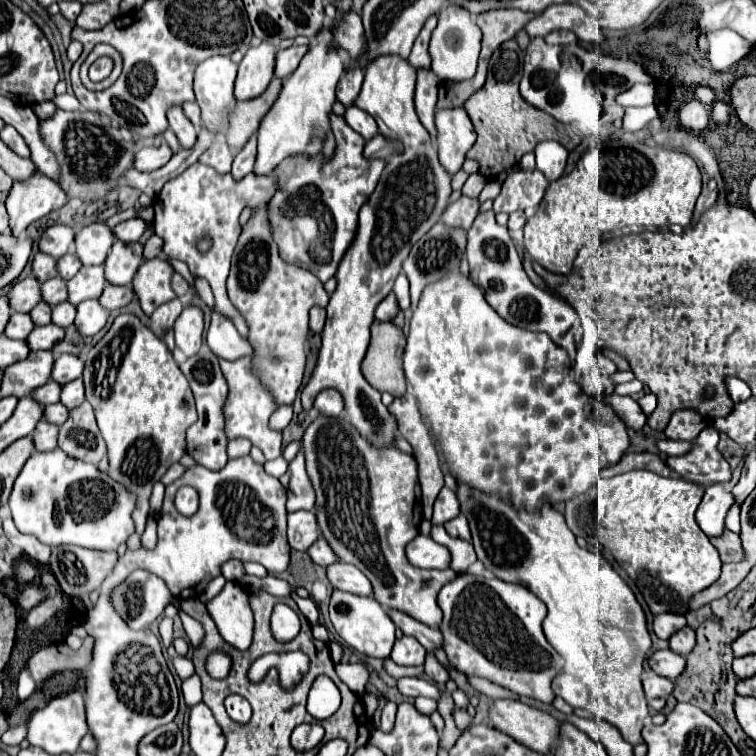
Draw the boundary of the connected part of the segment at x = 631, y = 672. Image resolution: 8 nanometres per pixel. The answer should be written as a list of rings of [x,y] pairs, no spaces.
[[[455,486],[455,490],[461,502],[461,514],[467,516],[471,526],[477,558],[499,580],[527,586],[547,606],[543,632],[549,644],[565,660],[563,672],[579,678],[591,690],[587,710],[595,718],[601,718],[615,726],[629,744],[645,744],[641,738],[641,728],[645,724],[645,718],[649,716],[649,708],[641,688],[641,672],[651,648],[651,638],[647,632],[643,608],[631,588],[621,580],[621,576],[603,558],[603,554],[581,548],[575,542],[575,536],[567,528],[563,514],[559,514],[555,508],[543,508],[541,514],[515,512],[511,504],[499,498],[489,498],[481,492],[473,492],[467,486]]]

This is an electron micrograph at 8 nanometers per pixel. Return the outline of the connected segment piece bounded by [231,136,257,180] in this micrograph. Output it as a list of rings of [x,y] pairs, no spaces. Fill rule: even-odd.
[[[251,136],[249,142],[243,146],[243,150],[235,156],[233,162],[233,170],[231,176],[233,180],[241,180],[243,176],[247,176],[255,164],[255,152],[257,152],[257,136]]]

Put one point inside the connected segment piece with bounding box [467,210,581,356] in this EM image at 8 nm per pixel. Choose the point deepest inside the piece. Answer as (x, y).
(496, 268)

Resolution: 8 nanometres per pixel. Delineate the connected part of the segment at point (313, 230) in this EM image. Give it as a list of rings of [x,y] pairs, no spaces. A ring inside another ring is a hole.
[[[331,118],[331,128],[337,138],[333,160],[325,162],[319,156],[319,160],[309,160],[307,164],[283,164],[275,172],[281,188],[269,202],[271,230],[281,248],[281,256],[315,272],[321,282],[335,276],[345,250],[353,242],[359,208],[375,190],[385,166],[385,160],[363,158],[365,140],[347,126],[345,118]]]

